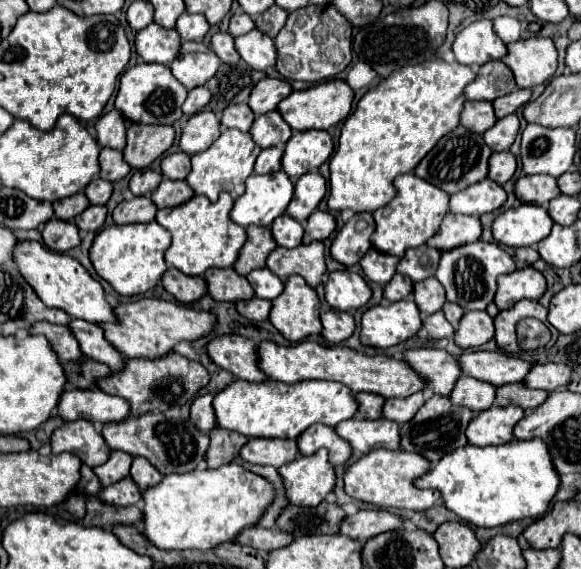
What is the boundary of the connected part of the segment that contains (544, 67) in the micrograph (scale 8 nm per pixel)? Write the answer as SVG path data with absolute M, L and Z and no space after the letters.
M533 36L507 44L507 50L503 62L513 70L519 88L535 88L557 70L557 48L551 38Z

